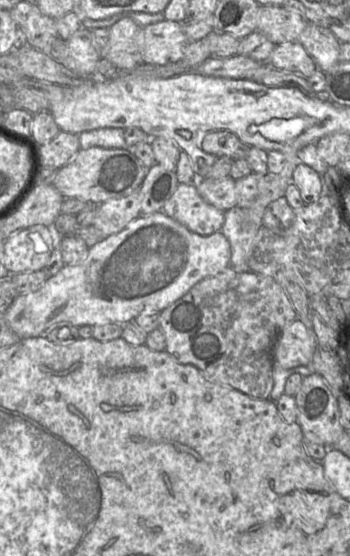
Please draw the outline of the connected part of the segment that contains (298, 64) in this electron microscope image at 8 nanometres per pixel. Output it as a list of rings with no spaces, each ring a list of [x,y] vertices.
[[[297,41],[275,45],[266,63],[275,69],[296,73],[305,78],[318,69],[314,59]]]

